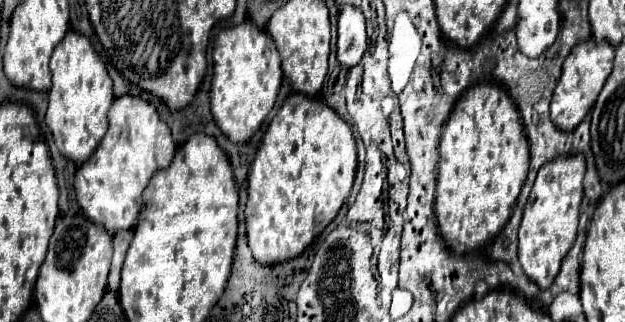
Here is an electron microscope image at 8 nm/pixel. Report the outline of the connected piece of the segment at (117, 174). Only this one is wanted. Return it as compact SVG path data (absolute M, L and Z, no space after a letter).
M118 96L108 112L108 122L110 128L104 140L100 140L94 154L78 166L74 188L84 216L114 234L136 224L138 212L142 210L142 192L156 170L170 166L176 144L168 124L160 120L156 106L138 96Z

